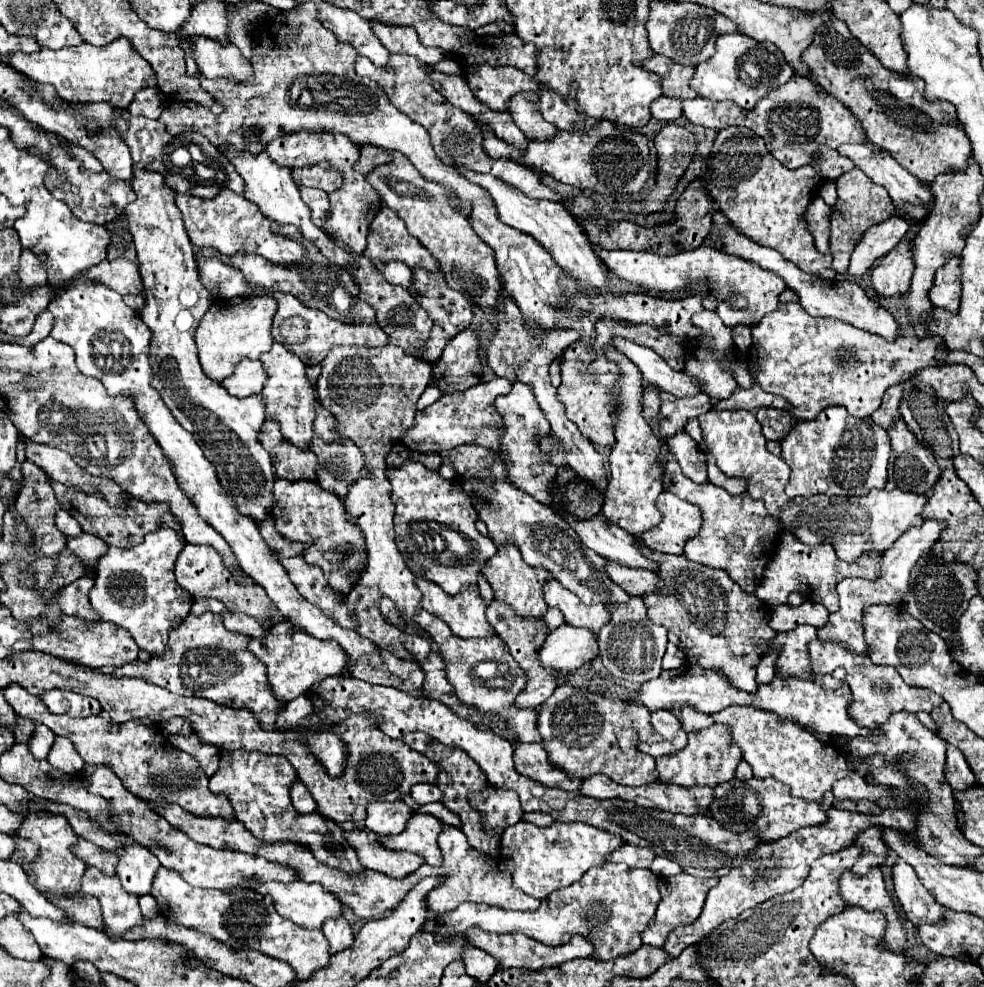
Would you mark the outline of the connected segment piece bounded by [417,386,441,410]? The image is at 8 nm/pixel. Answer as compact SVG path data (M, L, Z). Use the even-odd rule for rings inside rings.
M427 386L427 390L421 394L419 402L417 402L417 410L425 410L427 406L431 406L437 398L441 398L441 392L435 386Z

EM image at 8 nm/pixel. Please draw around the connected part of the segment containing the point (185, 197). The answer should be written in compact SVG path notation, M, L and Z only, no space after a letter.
M223 188L215 198L201 200L191 194L177 194L175 204L183 214L183 222L187 228L187 234L195 248L211 246L219 250L225 256L231 256L239 250L259 254L263 258L269 258L275 264L293 264L299 262L305 256L305 248L301 242L277 236L269 230L271 220L265 218L257 204L245 200L241 194L231 192L229 188Z

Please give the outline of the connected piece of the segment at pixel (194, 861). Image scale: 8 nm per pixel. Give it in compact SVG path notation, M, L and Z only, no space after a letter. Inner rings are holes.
M97 766L95 772L91 772L91 776L83 776L83 772L81 772L79 780L83 780L83 786L91 794L99 794L105 800L109 800L111 820L115 820L115 826L119 828L119 832L123 832L125 836L131 836L141 846L149 848L159 858L163 868L179 872L183 876L183 880L187 880L187 884L191 884L191 886L223 890L223 888L249 888L245 884L247 880L253 880L253 882L269 882L269 880L295 882L297 880L297 872L291 866L275 864L261 856L249 856L249 854L233 852L233 850L215 850L211 846L193 842L185 832L171 828L171 824L163 816L155 814L153 808L147 808L147 804L143 800L139 800L131 792L127 792L123 788L121 780L107 766Z

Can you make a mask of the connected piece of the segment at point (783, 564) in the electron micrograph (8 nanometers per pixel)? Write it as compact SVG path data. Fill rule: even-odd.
M783 532L779 550L777 550L775 558L769 562L769 566L765 568L763 582L755 590L755 596L769 606L779 606L779 604L787 602L787 596L791 592L801 592L807 600L811 600L811 602L819 600L829 612L837 612L839 600L837 600L835 584L839 584L839 580L843 580L843 578L875 580L875 576L879 576L879 560L881 558L883 558L881 552L871 552L871 556L861 556L859 560L847 564L835 556L835 550L831 546L811 548L811 546L803 544L799 538L795 538L791 532Z

